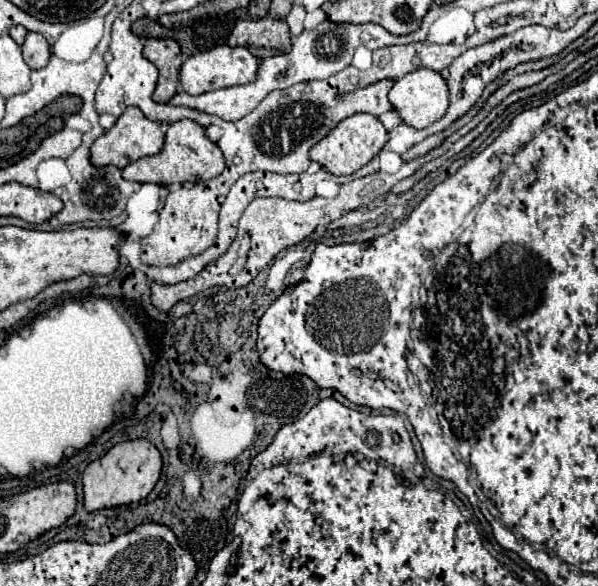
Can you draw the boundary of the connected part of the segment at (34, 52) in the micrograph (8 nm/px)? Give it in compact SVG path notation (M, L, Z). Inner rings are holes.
M29 32L21 48L23 48L23 58L25 58L27 66L33 70L43 68L51 58L51 48L49 48L47 40L37 32Z

